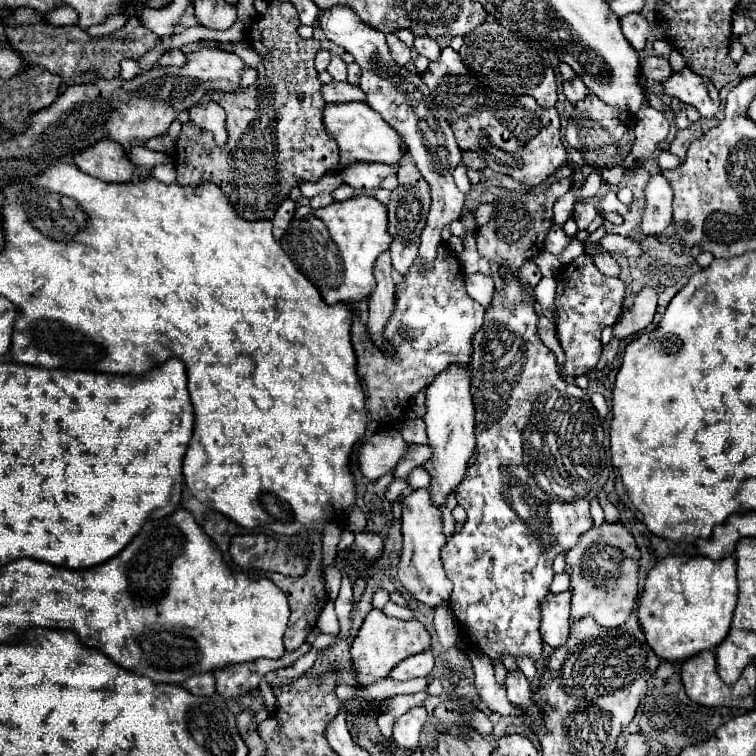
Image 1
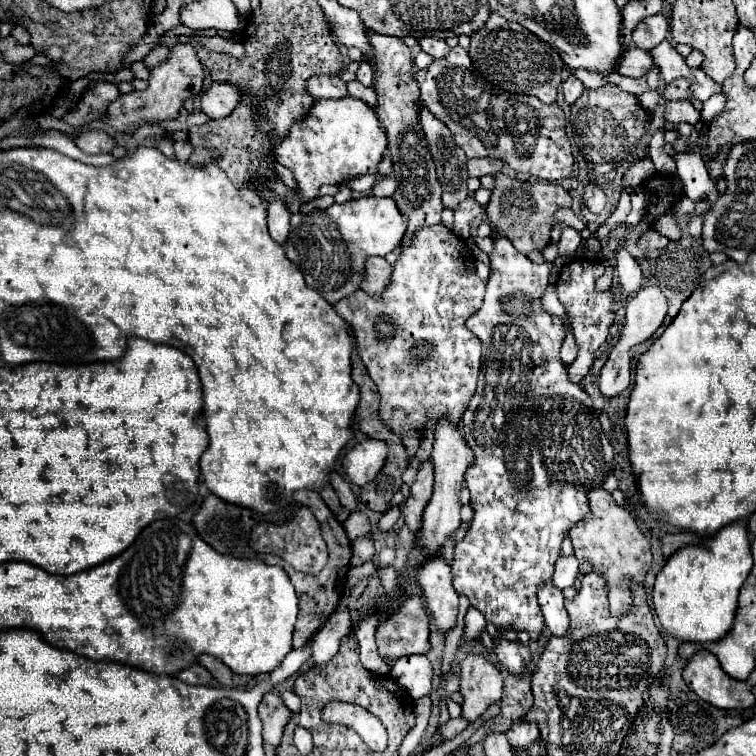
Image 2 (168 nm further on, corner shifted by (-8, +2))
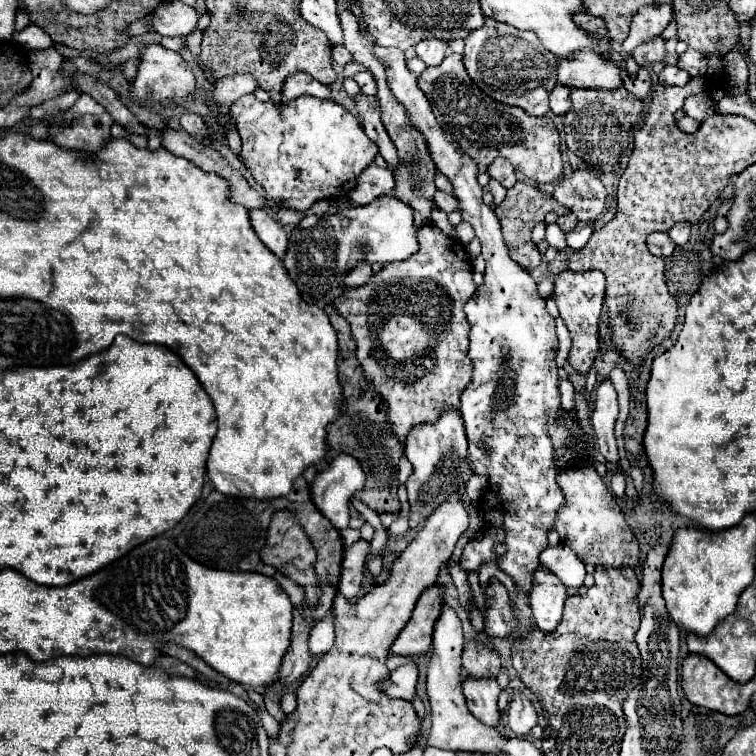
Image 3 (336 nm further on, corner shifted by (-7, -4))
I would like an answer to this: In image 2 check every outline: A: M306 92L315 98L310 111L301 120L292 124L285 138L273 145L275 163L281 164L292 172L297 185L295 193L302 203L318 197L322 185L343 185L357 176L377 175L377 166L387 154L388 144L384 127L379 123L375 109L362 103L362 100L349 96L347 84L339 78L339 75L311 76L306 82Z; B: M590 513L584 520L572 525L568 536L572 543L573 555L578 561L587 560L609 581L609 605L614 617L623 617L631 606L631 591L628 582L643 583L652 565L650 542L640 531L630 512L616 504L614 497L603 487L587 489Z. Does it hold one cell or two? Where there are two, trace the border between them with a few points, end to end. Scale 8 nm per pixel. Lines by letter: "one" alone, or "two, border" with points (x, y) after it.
A: two, border (348, 96), (331, 98), (315, 99)
B: one

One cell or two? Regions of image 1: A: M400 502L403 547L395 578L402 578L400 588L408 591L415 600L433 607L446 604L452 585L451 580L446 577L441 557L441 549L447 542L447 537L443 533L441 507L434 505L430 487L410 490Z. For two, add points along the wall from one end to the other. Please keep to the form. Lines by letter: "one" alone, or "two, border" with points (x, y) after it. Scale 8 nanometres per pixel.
A: one

